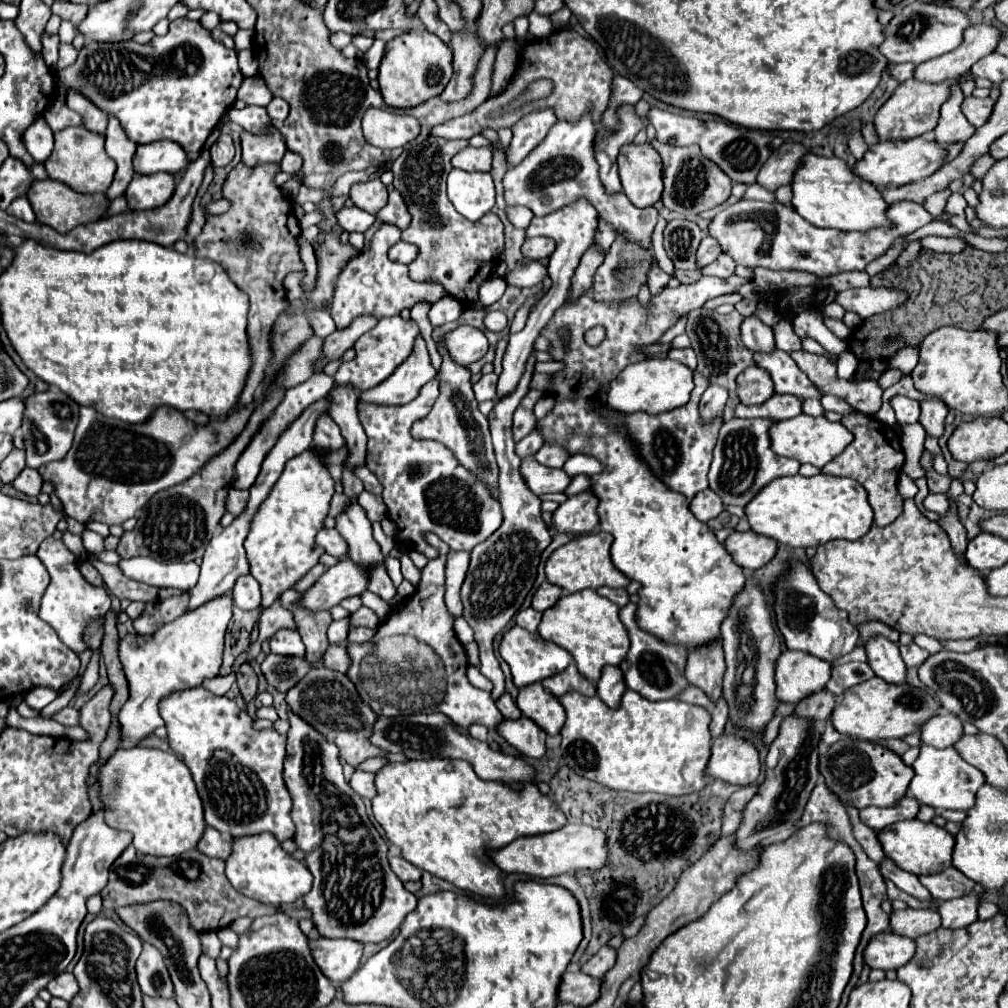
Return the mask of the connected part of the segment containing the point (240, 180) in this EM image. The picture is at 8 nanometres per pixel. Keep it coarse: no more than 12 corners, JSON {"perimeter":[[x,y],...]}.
{"perimeter":[[239,163],[233,203],[209,215],[197,257],[249,295],[251,371],[235,409],[267,375],[271,325],[303,269],[279,165]]}

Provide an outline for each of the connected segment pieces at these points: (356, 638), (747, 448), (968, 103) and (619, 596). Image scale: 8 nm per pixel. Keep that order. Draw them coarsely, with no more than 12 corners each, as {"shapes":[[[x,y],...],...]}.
{"shapes":[[[353,627],[349,631],[351,643],[369,641],[375,629]],[[731,419],[719,429],[709,487],[747,505],[799,461],[771,451],[773,419]],[[965,97],[961,109],[973,127],[993,111],[993,99]],[[599,587],[599,595],[611,599],[619,607],[629,603],[625,589]]]}

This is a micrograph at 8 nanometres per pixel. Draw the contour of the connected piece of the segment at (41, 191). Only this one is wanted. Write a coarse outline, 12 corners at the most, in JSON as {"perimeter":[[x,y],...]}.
{"perimeter":[[53,179],[27,199],[37,221],[59,233],[101,219],[105,193],[87,197]]}

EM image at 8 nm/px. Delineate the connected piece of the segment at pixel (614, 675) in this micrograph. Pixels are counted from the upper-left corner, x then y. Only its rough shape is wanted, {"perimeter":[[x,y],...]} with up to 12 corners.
{"perimeter":[[603,667],[597,695],[611,707],[621,705],[627,691],[619,667]]}

